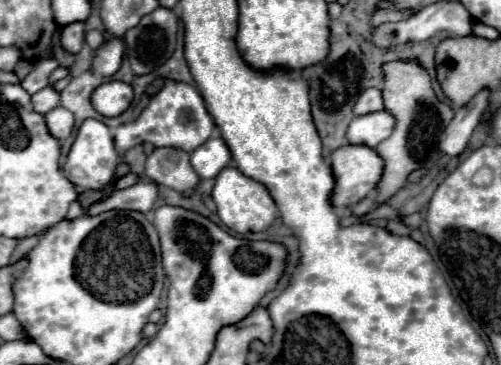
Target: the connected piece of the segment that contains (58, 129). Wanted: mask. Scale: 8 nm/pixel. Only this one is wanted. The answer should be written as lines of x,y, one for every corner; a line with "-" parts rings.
56,107
44,115
44,121
48,121
48,131
56,139
66,139
74,129
74,119
70,111
64,111
64,107

